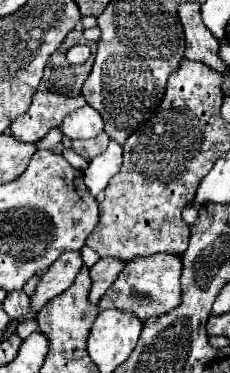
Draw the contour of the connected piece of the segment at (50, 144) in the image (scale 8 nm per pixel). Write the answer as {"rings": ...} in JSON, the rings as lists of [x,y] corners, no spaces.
{"rings":[[[60,128],[50,130],[43,139],[36,143],[37,149],[53,150],[57,144],[61,143],[62,136]]]}

